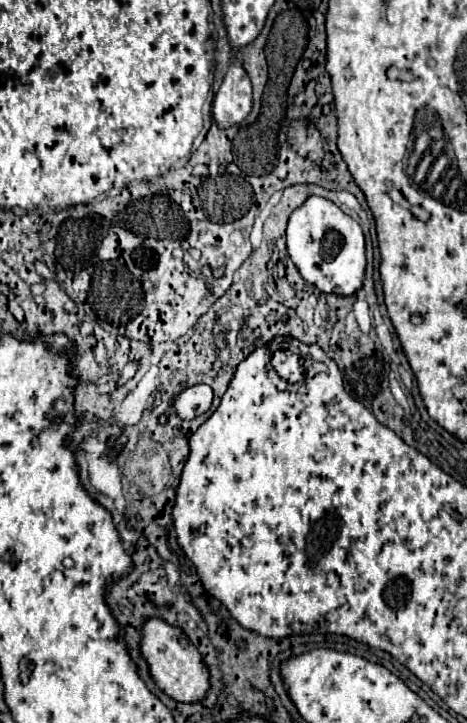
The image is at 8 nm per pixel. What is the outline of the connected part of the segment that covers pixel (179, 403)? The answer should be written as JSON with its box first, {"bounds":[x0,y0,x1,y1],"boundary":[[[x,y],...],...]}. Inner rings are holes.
{"bounds":[173,383,213,419],"boundary":[[[197,383],[187,389],[183,389],[175,401],[173,407],[181,419],[193,419],[197,415],[203,415],[209,411],[213,401],[213,389],[207,383]]]}

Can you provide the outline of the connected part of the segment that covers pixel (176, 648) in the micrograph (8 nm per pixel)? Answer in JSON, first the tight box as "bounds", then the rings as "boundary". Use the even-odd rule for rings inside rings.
{"bounds":[141,617,209,703],"boundary":[[[149,617],[143,623],[143,637],[141,637],[141,655],[145,657],[149,665],[149,673],[155,681],[155,685],[181,703],[195,703],[205,697],[205,691],[209,689],[209,671],[195,649],[195,645],[187,639],[187,635],[173,627],[159,617]]]}

